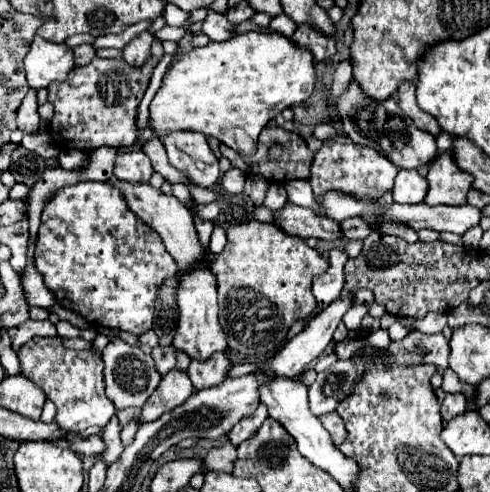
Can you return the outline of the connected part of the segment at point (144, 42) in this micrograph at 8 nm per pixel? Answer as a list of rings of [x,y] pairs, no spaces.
[[[140,33],[138,37],[134,37],[124,49],[122,49],[122,53],[124,53],[124,61],[128,63],[128,65],[134,65],[134,67],[140,67],[140,65],[144,65],[148,59],[150,59],[150,45],[152,45],[152,41],[154,41],[154,37],[150,35],[150,33]]]

